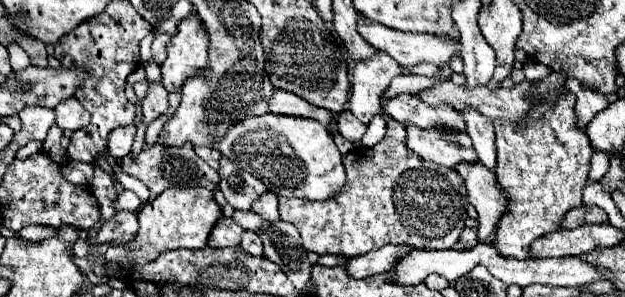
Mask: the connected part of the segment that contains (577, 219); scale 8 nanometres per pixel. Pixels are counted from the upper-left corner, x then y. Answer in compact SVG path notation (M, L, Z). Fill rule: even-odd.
M575 207L571 211L567 211L567 215L563 217L563 221L559 223L561 229L575 229L581 225L593 225L593 223L609 223L609 217L603 209L599 207Z

